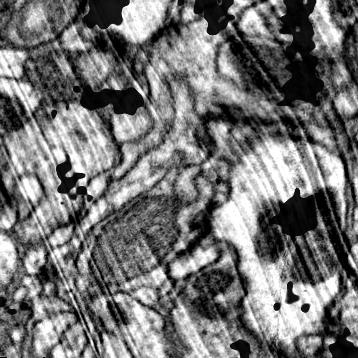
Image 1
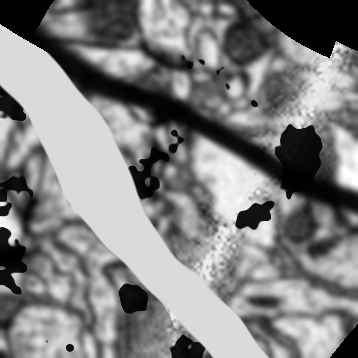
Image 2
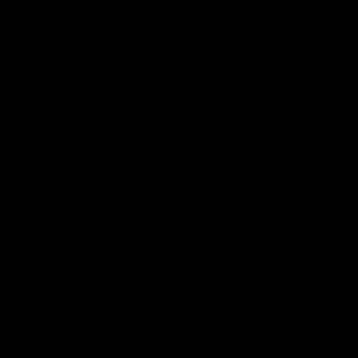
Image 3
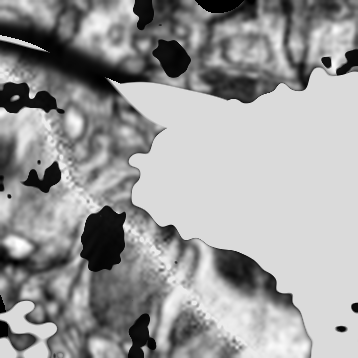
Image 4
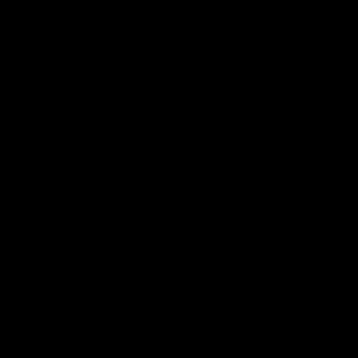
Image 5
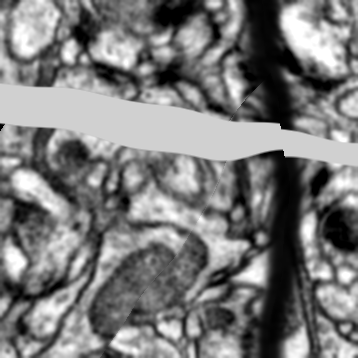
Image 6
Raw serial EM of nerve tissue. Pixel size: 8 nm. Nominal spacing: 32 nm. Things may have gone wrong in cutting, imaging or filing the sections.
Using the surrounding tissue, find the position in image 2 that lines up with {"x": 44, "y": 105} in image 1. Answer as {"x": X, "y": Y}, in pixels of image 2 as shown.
{"x": 8, "y": 330}

